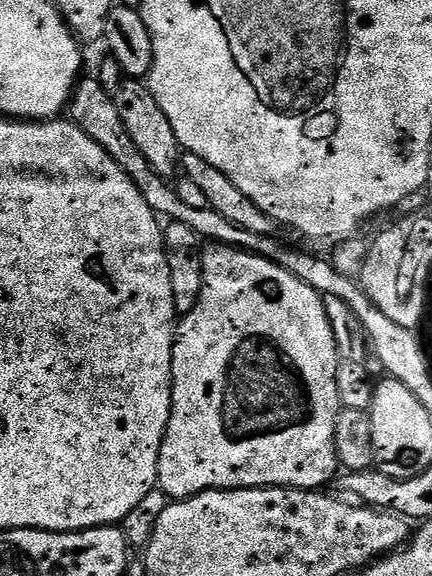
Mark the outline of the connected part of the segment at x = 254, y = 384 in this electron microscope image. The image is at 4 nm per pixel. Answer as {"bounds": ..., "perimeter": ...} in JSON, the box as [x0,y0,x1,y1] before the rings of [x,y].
{"bounds":[157,243,341,501],"perimeter":[[[208,243],[203,249],[203,289],[197,306],[189,315],[178,321],[171,363],[171,417],[161,442],[161,454],[157,462],[158,491],[171,496],[172,501],[188,500],[202,492],[226,490],[228,488],[305,488],[319,490],[340,471],[335,431],[339,421],[341,405],[337,392],[337,372],[341,357],[337,342],[333,338],[333,326],[325,314],[323,297],[313,286],[305,286],[301,278],[289,274],[264,256],[231,248],[228,244]]]}

